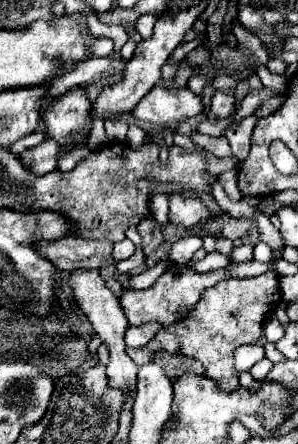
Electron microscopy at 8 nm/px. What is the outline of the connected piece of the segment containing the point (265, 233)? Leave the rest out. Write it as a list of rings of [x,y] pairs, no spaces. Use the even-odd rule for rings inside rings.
[[[256,210],[254,222],[256,222],[256,226],[258,226],[258,234],[260,234],[262,242],[266,242],[272,250],[274,250],[274,248],[282,248],[280,232],[278,232],[278,228],[270,222],[270,218],[268,218],[266,214],[262,214],[262,212],[258,212],[258,210]]]

